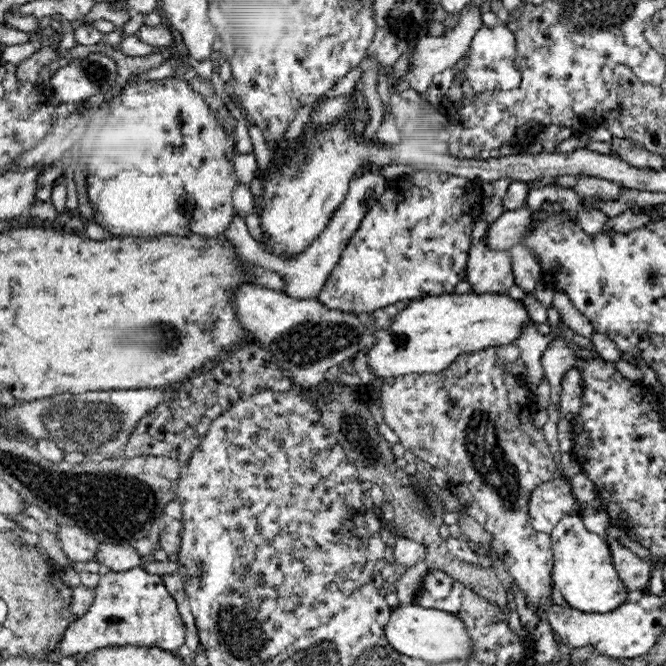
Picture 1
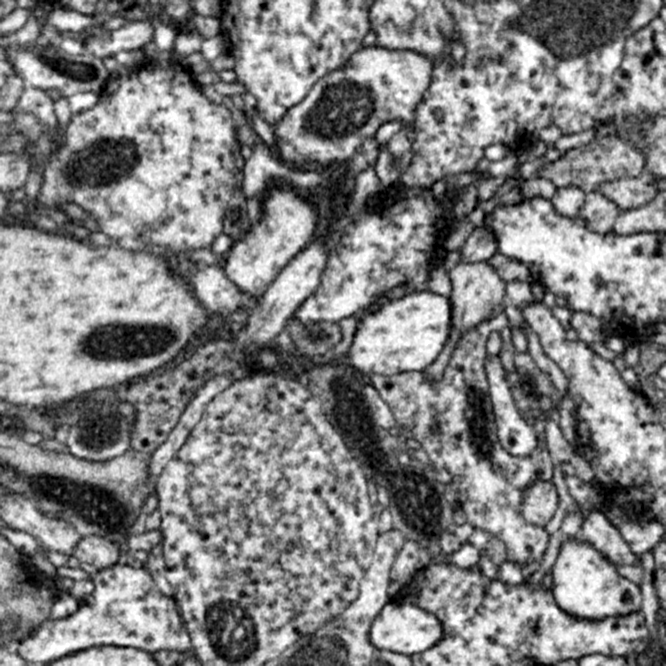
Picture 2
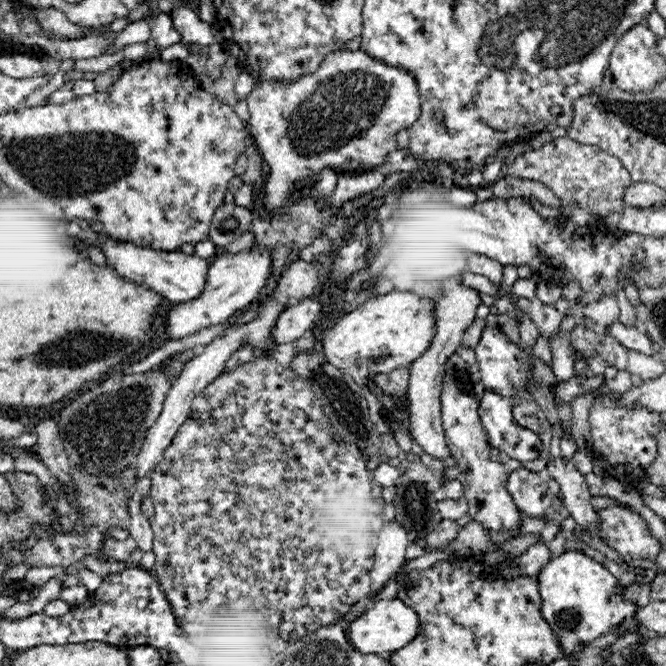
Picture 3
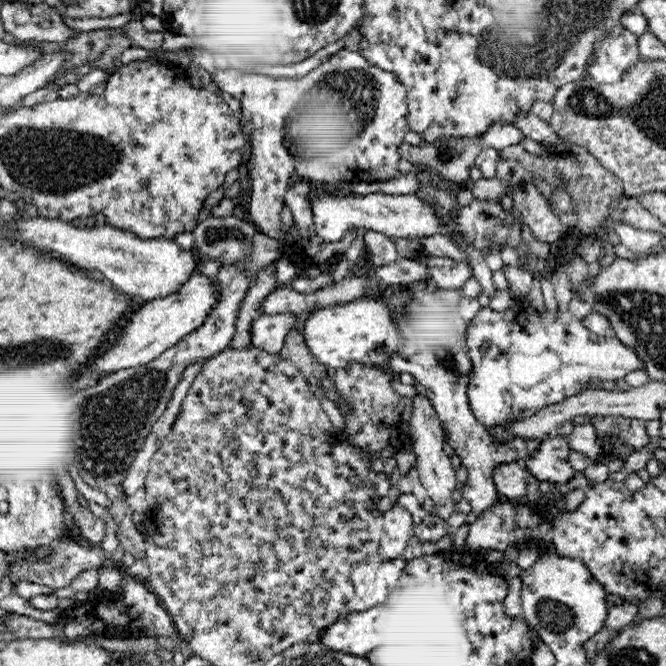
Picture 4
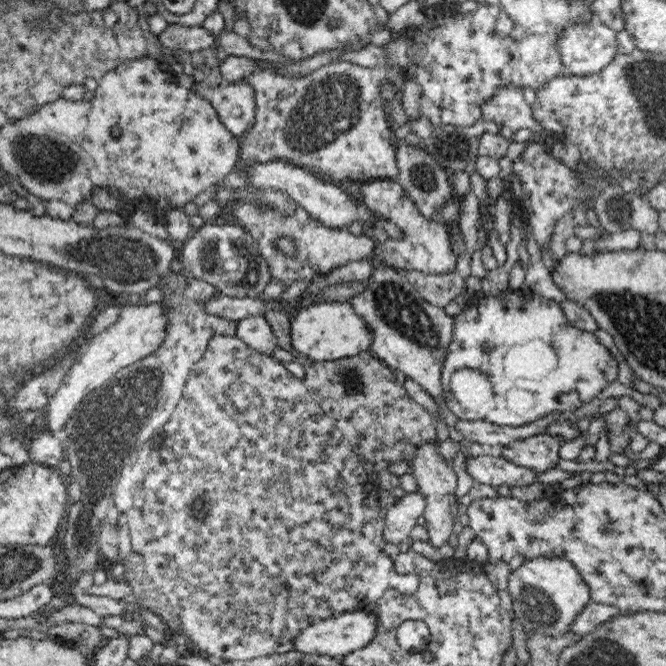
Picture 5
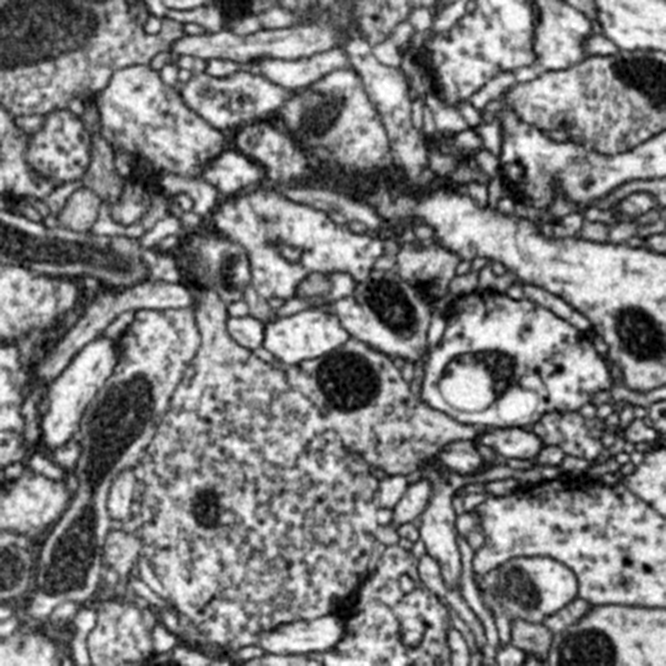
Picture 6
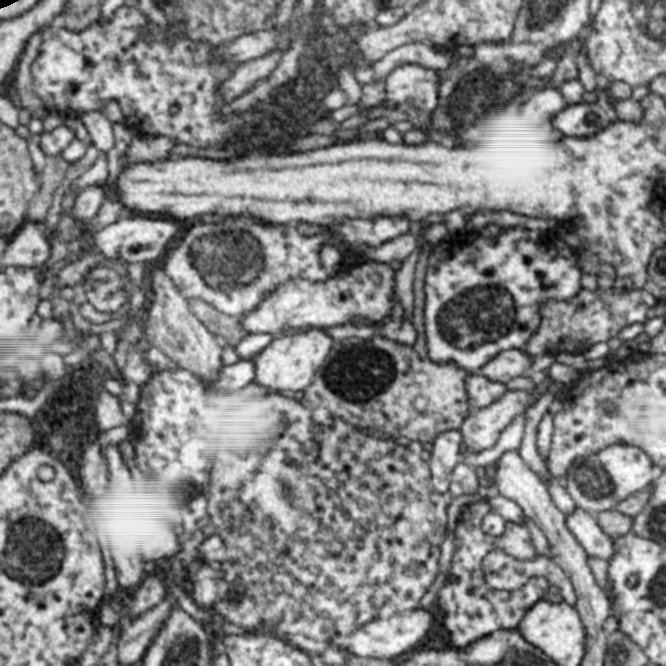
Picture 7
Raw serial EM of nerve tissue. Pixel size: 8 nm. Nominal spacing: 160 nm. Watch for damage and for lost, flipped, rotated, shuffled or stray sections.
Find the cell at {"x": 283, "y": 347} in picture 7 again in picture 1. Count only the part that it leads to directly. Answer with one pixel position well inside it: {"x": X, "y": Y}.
{"x": 428, "y": 334}

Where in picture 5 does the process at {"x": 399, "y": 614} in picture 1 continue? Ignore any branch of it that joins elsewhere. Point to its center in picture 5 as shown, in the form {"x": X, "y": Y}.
{"x": 353, "y": 631}

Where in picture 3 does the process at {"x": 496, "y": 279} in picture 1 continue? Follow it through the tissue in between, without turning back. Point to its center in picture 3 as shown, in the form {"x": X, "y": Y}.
{"x": 456, "y": 308}

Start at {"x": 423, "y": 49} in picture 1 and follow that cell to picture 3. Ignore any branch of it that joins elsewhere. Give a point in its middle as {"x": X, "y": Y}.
{"x": 345, "y": 118}

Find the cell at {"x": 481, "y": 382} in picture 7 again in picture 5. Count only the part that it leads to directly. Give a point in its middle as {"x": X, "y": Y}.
{"x": 491, "y": 470}

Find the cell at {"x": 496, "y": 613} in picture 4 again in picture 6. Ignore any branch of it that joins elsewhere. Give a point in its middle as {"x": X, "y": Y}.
{"x": 372, "y": 646}

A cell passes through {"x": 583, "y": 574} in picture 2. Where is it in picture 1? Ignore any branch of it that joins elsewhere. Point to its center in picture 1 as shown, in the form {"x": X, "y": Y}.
{"x": 584, "y": 569}

